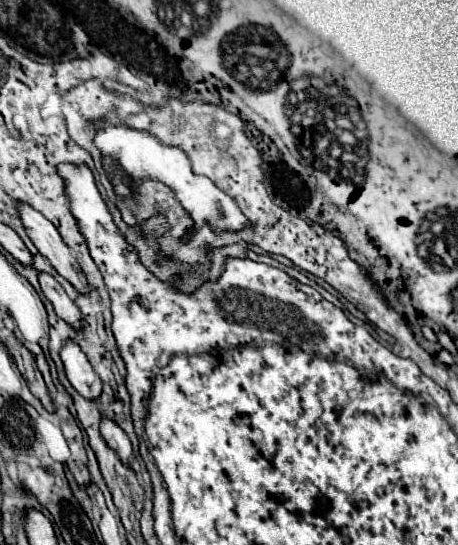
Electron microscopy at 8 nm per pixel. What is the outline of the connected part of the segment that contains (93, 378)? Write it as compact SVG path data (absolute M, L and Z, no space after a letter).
M69 339L61 347L61 361L65 367L65 375L77 393L87 399L95 399L101 395L101 379L73 339Z

